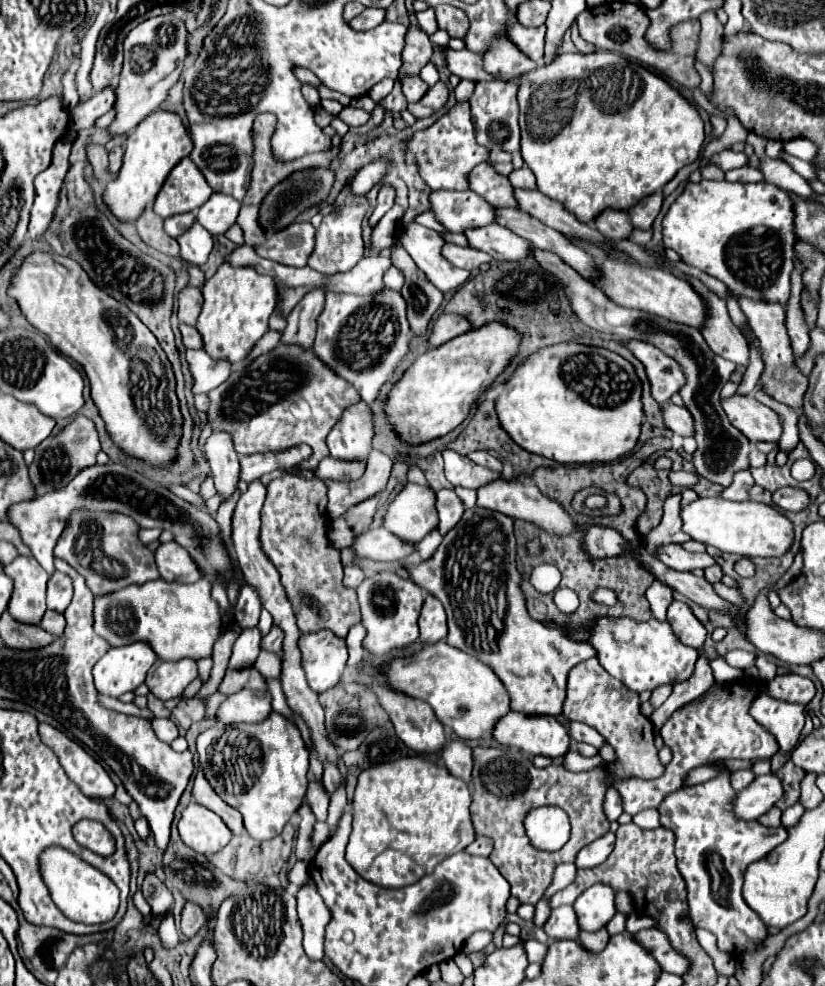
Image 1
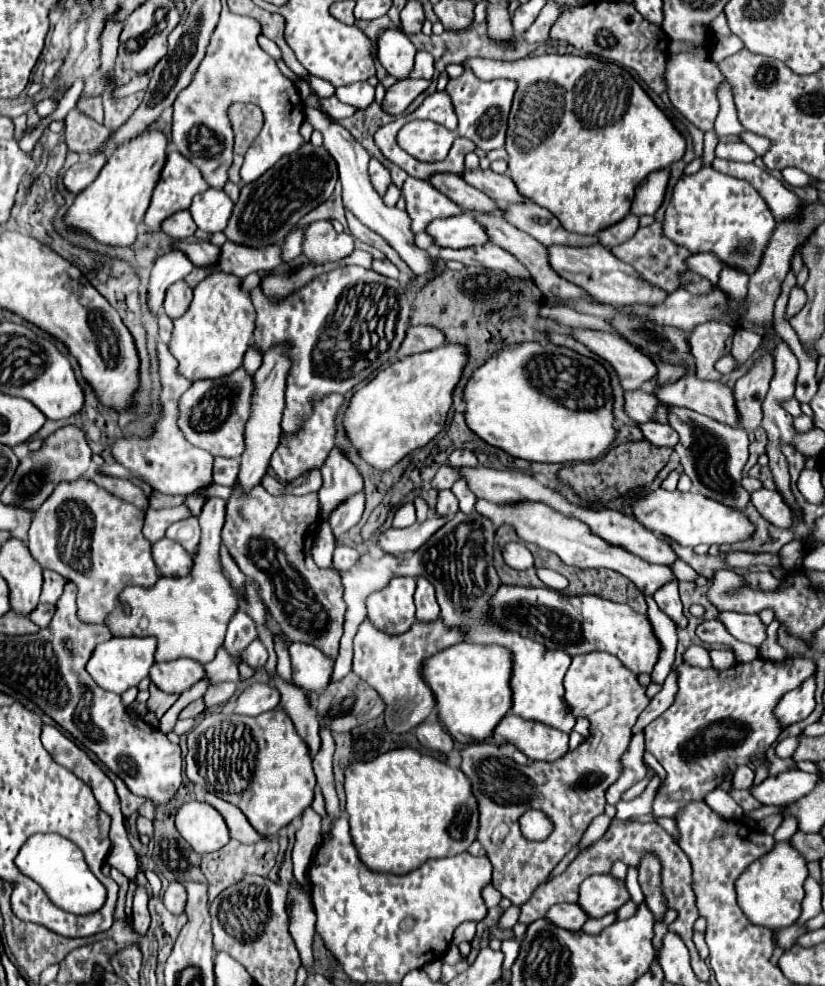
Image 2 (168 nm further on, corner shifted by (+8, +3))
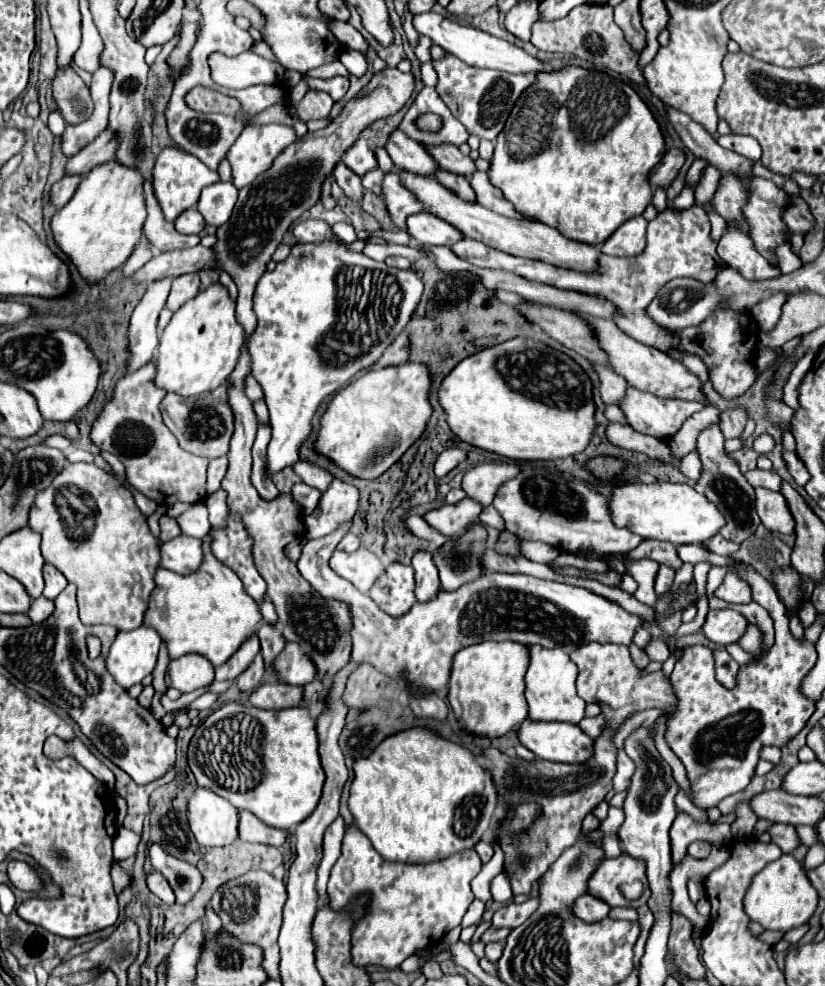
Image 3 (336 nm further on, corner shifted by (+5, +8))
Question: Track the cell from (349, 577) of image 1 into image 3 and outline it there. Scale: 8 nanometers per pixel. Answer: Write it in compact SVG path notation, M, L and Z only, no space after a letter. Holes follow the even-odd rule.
M347 533L347 535L339 541L337 549L347 551L347 553L353 553L353 551L357 551L357 549L359 549L359 539L357 539L353 533Z

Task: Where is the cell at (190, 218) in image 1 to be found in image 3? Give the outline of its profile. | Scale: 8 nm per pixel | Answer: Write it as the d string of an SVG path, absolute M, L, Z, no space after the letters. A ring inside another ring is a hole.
M191 207L177 217L175 227L179 233L201 233L201 229L205 227L205 219L199 215L195 207Z

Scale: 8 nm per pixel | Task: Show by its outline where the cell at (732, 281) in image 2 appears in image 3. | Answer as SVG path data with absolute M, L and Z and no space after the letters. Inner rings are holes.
M733 225L723 233L717 245L717 253L721 255L721 259L725 259L727 267L737 269L745 279L769 279L781 273L755 251L751 237L741 233Z

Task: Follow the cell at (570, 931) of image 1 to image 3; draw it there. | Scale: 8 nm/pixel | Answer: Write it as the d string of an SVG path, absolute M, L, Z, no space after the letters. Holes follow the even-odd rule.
M585 893L581 895L579 899L575 899L573 903L573 915L577 915L581 921L585 923L595 923L595 921L601 921L607 917L609 913L609 905L601 899L595 899L593 895Z

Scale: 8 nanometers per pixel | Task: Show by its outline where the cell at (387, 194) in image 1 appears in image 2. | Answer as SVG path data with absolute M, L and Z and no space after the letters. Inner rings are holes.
M370 158L368 174L370 174L370 182L372 182L372 186L376 188L376 192L380 192L380 196L384 196L388 184L392 182L392 180L390 180L390 172L388 172L376 158Z

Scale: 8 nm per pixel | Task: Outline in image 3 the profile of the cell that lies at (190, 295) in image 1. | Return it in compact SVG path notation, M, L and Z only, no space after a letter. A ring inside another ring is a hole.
M197 273L181 275L181 277L173 279L171 293L169 293L169 299L167 299L167 307L171 311L177 311L181 305L185 305L197 293L199 293L199 275Z

